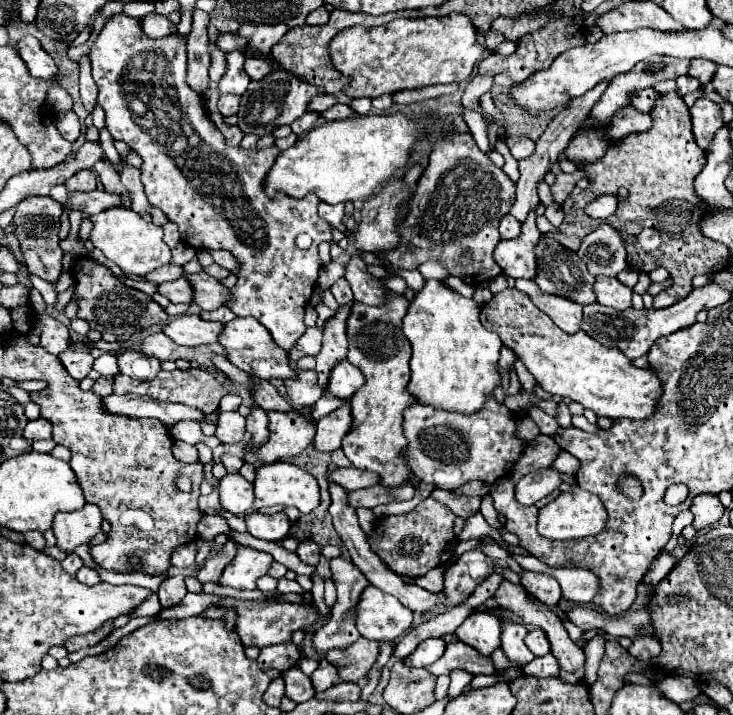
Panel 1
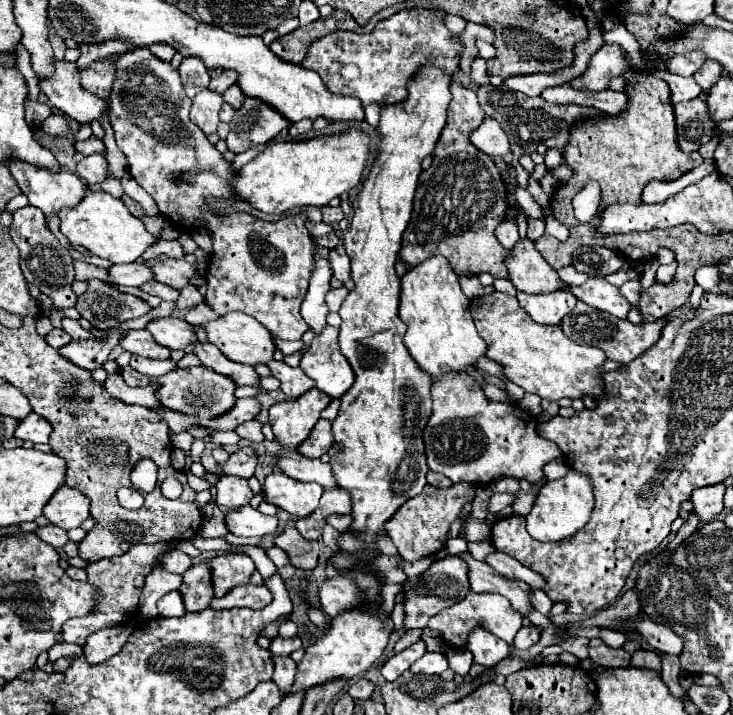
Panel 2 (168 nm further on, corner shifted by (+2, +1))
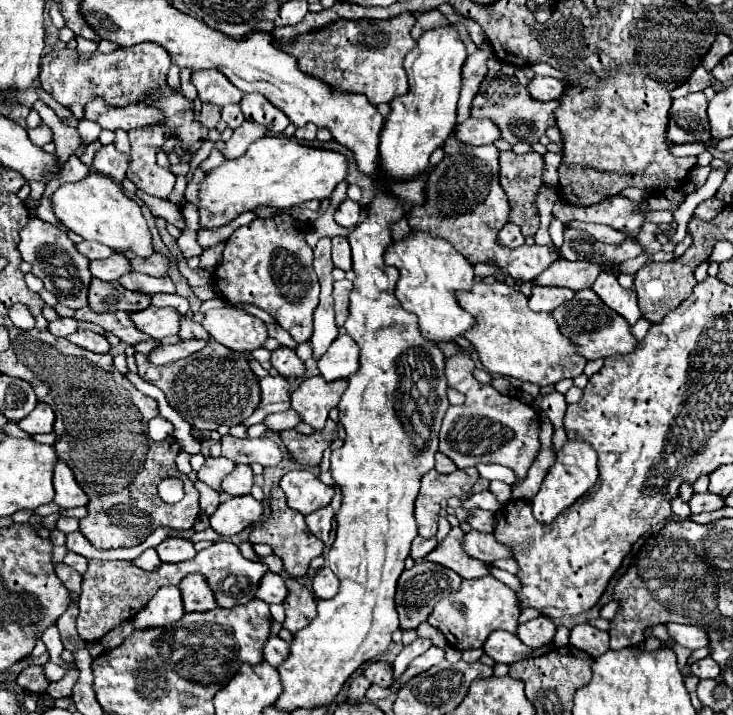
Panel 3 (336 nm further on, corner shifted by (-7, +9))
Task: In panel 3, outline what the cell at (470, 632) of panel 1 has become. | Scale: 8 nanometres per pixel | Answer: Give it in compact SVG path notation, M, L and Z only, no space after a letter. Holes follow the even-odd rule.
M496 631L488 637L484 643L484 651L488 657L492 657L496 663L512 665L522 659L530 659L532 649L526 647L514 633L508 631Z

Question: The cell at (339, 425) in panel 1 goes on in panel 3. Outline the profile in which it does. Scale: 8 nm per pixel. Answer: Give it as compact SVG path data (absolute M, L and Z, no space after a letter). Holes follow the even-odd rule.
M332 419L326 421L326 427L314 431L312 435L302 435L296 429L280 431L280 439L284 441L288 455L294 463L302 467L318 467L322 461L322 453L336 437L336 423Z

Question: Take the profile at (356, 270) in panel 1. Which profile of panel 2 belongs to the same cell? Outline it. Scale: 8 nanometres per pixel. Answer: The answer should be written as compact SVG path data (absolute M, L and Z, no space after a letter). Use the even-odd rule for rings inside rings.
M337 245L335 249L331 249L331 269L333 269L333 277L337 277L341 283L351 279L351 259L347 257L345 249L341 245Z

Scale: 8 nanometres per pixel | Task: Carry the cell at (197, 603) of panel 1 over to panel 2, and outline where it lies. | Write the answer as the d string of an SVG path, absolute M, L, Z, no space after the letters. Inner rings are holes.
M239 585L221 597L211 599L211 609L225 609L225 607L253 607L261 609L271 603L271 591L265 585Z

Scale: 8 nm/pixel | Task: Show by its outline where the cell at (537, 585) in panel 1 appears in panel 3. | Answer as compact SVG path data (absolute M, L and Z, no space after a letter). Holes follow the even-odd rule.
M470 529L462 541L462 549L464 553L468 553L468 557L476 557L484 563L494 563L500 557L512 557L510 549L502 543L498 543L494 539L494 535L490 533L480 533Z

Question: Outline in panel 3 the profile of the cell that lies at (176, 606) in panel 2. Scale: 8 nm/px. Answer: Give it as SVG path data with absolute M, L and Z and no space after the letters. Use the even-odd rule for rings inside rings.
M162 587L158 593L148 601L140 613L136 613L134 629L148 629L148 627L164 627L172 625L184 615L184 605L178 587Z

